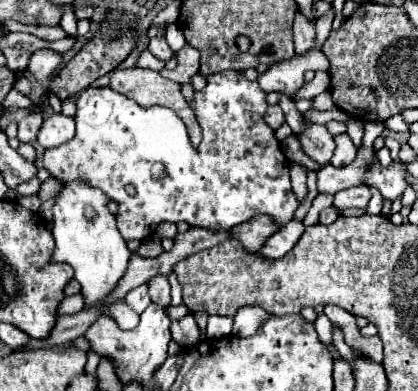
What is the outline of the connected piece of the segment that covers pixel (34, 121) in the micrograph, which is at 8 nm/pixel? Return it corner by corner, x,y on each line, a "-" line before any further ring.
28,112
18,122
18,140
20,142
32,142
38,134
40,124
42,124
42,112

